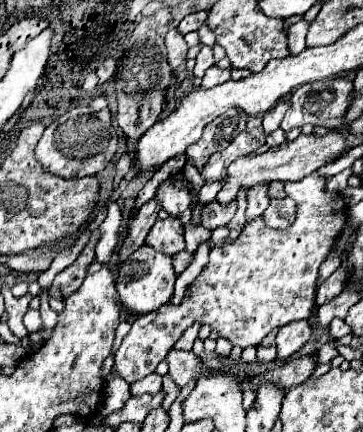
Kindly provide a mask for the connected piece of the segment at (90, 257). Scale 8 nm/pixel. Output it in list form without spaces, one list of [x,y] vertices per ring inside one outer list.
[[[93,230],[93,234],[91,234],[87,246],[83,248],[83,252],[79,254],[79,258],[77,258],[69,268],[65,268],[63,272],[59,272],[59,274],[55,276],[53,286],[49,288],[49,296],[51,296],[51,298],[61,298],[61,300],[65,300],[65,298],[69,298],[69,294],[73,294],[73,292],[81,286],[83,278],[87,276],[87,272],[85,272],[87,266],[95,260],[97,236],[99,236],[99,232]]]

